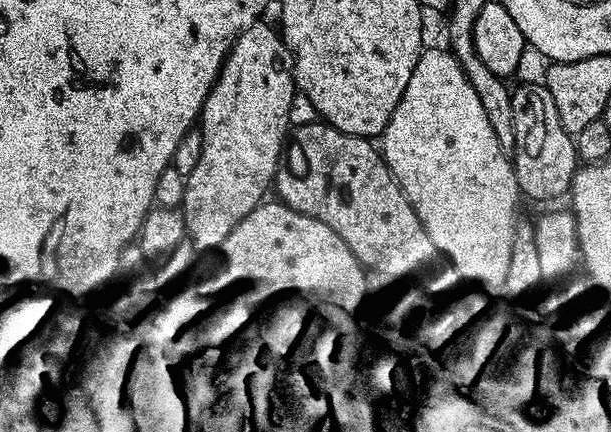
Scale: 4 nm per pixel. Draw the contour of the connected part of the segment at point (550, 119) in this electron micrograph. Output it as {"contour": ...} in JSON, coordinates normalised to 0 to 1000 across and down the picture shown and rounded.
{"contour":[[[884,188],[841,197],[836,215],[836,250],[843,259],[843,333],[836,373],[848,442],[879,468],[899,468],[923,449],[926,456],[948,391],[939,313],[921,296],[921,278],[915,278],[915,259],[908,252],[908,231],[902,231],[902,213]]]}

